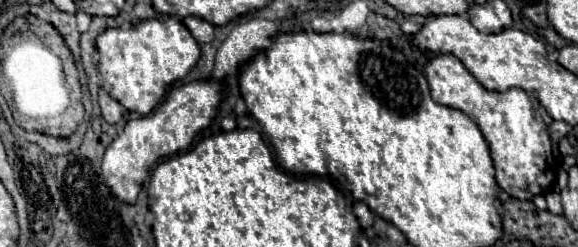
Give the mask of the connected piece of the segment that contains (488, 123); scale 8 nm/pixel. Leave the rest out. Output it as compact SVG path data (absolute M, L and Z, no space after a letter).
M453 54L435 56L429 62L425 76L431 88L431 98L437 104L465 112L479 126L491 148L497 172L495 178L501 190L505 190L511 198L531 200L533 196L543 194L555 182L557 162L553 144L547 126L539 112L533 108L527 92L521 88L509 88L507 92L485 90Z

